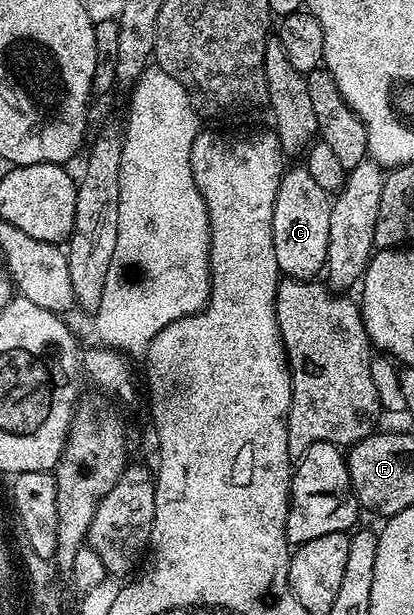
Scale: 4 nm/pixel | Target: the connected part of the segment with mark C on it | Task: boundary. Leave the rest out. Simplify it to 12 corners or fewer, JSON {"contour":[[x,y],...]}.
{"contour":[[283,170],[272,233],[288,279],[323,274],[331,196]]}

